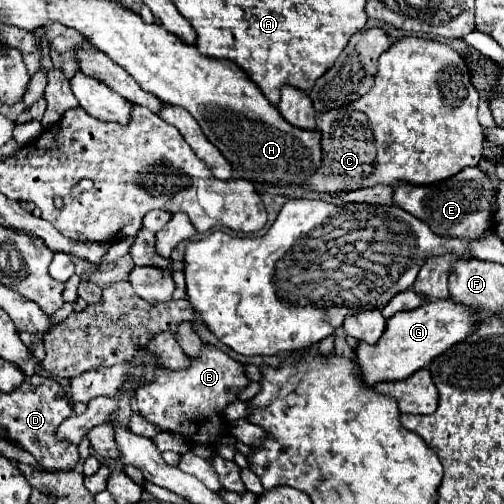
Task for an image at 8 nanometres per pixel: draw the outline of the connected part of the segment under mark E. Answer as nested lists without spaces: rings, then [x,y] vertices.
[[[467,167],[447,181],[439,181],[435,185],[407,185],[405,181],[393,185],[393,201],[401,209],[409,211],[417,219],[425,221],[433,233],[445,239],[461,239],[465,243],[481,239],[493,227],[493,179],[483,173],[479,167]]]

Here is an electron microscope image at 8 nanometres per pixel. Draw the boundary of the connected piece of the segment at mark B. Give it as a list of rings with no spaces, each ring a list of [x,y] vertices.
[[[203,343],[201,353],[197,357],[189,357],[189,361],[191,365],[181,371],[159,367],[155,371],[155,379],[135,391],[139,413],[161,431],[181,435],[191,445],[197,443],[209,447],[211,453],[205,457],[205,461],[211,463],[213,471],[219,475],[223,489],[241,495],[247,491],[241,479],[241,467],[235,461],[223,459],[215,449],[215,441],[219,441],[229,427],[225,419],[225,407],[235,403],[239,399],[239,393],[251,383],[245,365],[231,359],[227,353],[211,343]]]

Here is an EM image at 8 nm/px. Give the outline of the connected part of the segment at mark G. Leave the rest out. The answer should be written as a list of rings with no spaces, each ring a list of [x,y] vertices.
[[[429,301],[413,311],[395,313],[385,327],[383,337],[377,345],[357,343],[355,361],[359,365],[361,379],[367,387],[375,387],[381,381],[397,381],[407,379],[429,361],[433,361],[439,353],[445,353],[451,345],[463,341],[469,333],[473,333],[477,325],[477,313],[455,303],[455,301]]]

